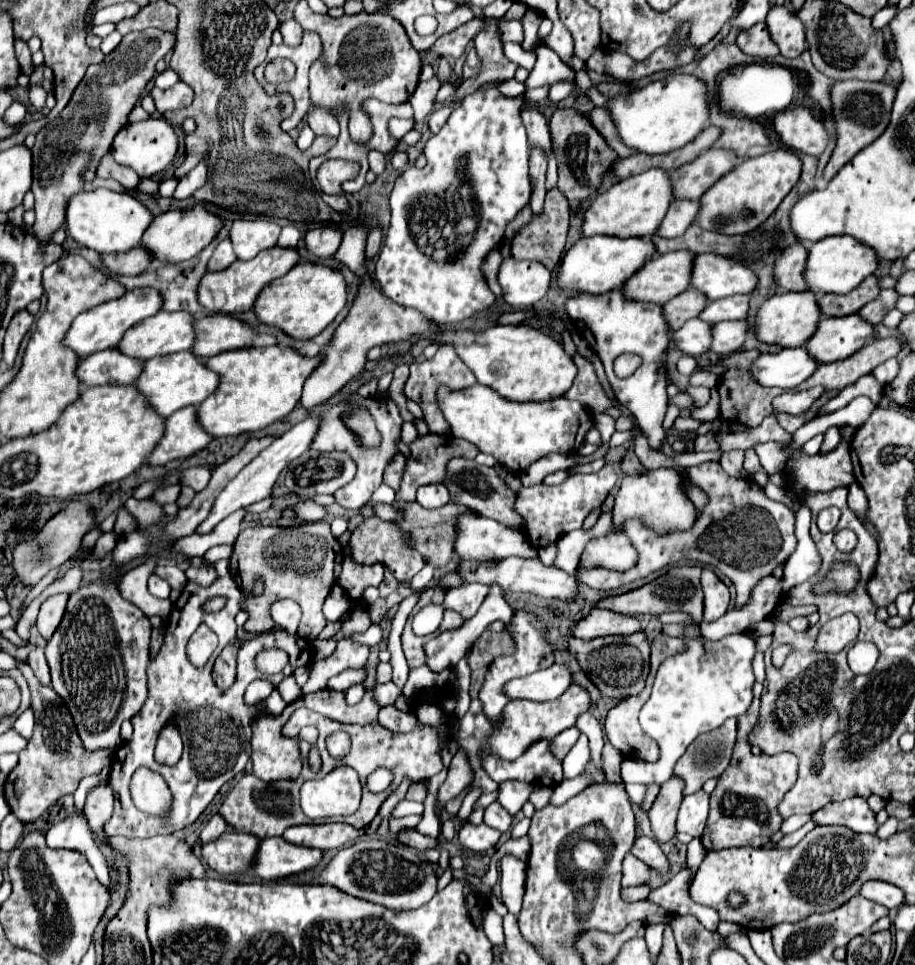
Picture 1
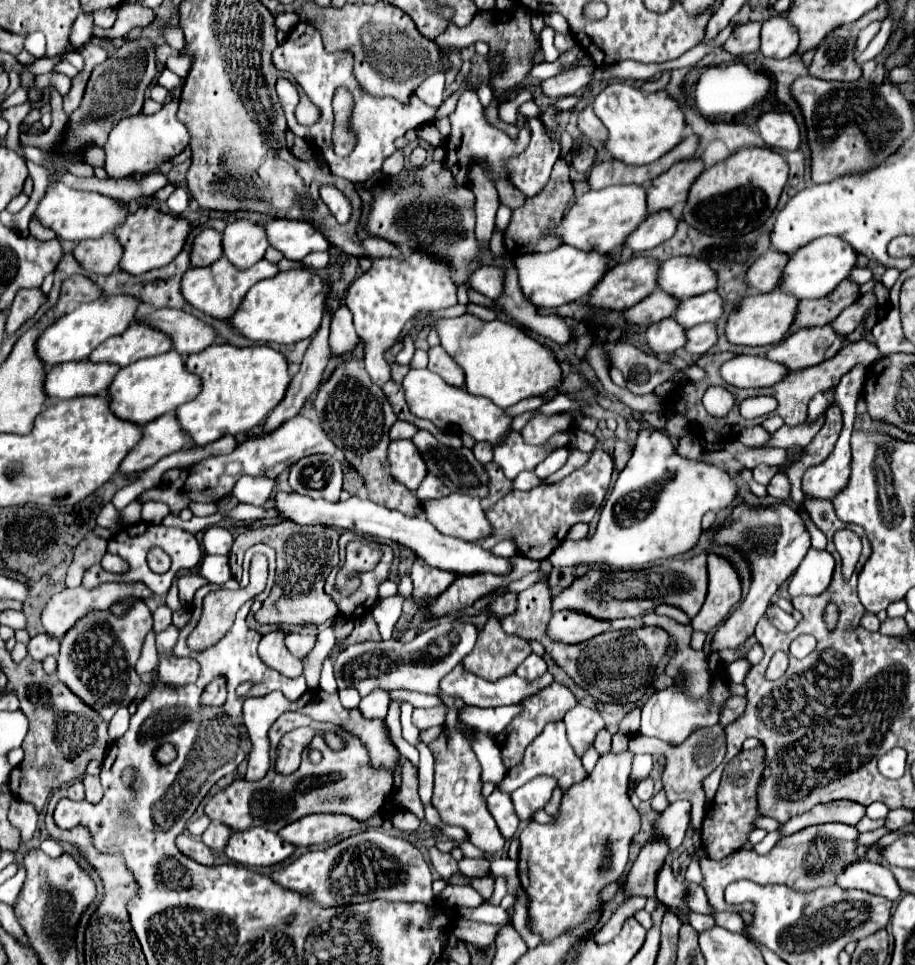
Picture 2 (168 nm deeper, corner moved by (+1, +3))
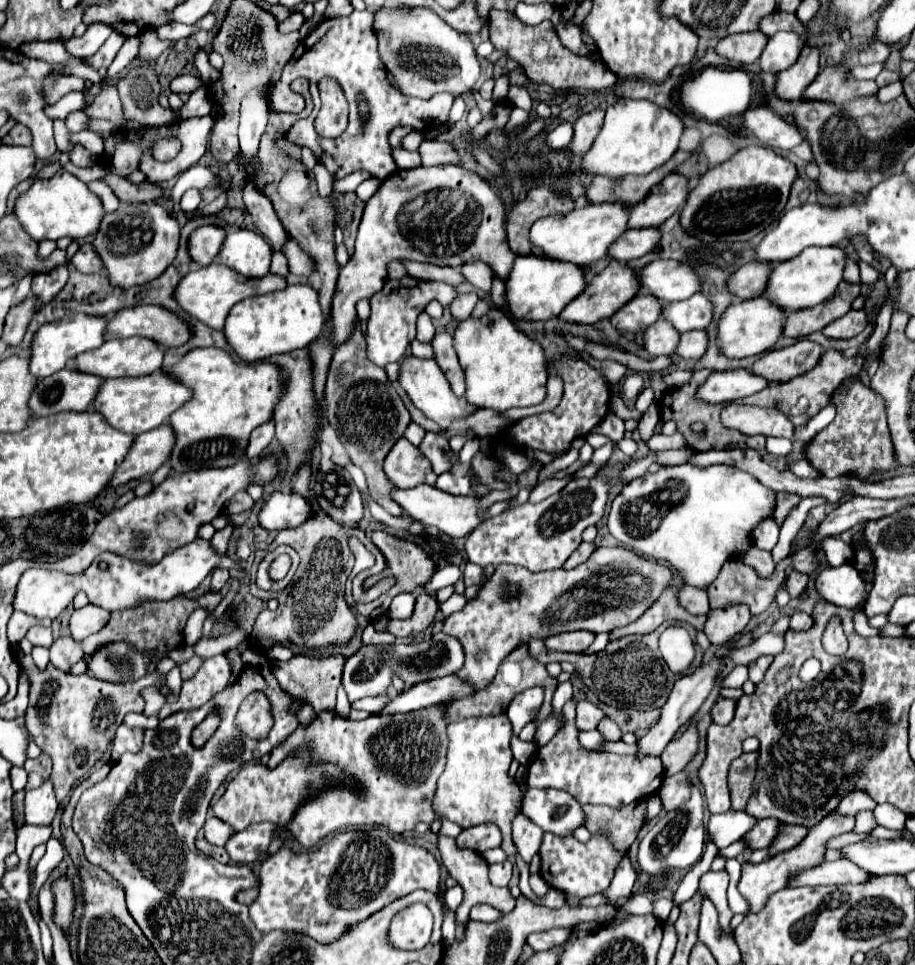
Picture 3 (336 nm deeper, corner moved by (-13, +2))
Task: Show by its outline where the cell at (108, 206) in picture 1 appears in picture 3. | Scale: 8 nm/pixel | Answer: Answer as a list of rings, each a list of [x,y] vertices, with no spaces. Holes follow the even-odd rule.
[[[59,171],[57,175],[45,181],[35,179],[31,189],[17,199],[15,215],[35,241],[41,239],[57,241],[61,237],[71,237],[73,241],[79,241],[99,231],[99,225],[105,217],[105,209],[101,199],[95,197],[95,193],[91,193],[85,183],[81,183],[67,171]]]

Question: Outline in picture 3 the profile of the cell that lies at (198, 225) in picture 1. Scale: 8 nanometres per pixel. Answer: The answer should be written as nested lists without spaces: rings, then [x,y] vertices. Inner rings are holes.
[[[159,203],[121,205],[115,213],[107,213],[95,235],[95,249],[103,259],[109,281],[119,287],[133,287],[153,281],[171,265],[179,249],[181,227]]]

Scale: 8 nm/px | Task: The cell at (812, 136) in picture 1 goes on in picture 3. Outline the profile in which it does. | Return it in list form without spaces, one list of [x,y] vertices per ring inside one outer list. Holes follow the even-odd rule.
[[[767,107],[747,109],[743,113],[743,123],[767,147],[789,151],[805,141],[803,133],[799,129],[795,129],[793,123],[787,123],[781,115],[769,111]]]

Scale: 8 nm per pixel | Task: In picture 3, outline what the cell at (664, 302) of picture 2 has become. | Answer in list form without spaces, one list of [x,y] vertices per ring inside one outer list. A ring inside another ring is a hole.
[[[637,293],[635,299],[631,299],[623,309],[619,309],[611,323],[619,331],[631,331],[631,333],[645,333],[647,327],[651,327],[655,321],[659,321],[659,313],[663,313],[663,305],[657,297],[651,297],[651,293]]]

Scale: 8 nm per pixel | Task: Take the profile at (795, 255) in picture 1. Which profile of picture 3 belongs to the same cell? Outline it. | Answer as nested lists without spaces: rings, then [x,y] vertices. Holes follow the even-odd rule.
[[[751,261],[729,277],[729,291],[739,301],[761,297],[763,289],[767,289],[767,273],[771,273],[771,265]]]

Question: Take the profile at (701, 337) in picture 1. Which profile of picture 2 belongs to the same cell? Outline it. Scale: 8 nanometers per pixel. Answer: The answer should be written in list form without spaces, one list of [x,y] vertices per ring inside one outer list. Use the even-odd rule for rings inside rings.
[[[665,318],[647,328],[645,340],[655,354],[671,354],[685,346],[685,328],[681,328],[675,320]]]

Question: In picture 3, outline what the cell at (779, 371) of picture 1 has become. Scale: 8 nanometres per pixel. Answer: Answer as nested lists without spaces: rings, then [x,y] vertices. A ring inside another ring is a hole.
[[[733,369],[733,371],[715,371],[709,379],[699,387],[697,397],[705,403],[731,403],[753,393],[759,393],[769,383],[763,377],[755,377],[747,373],[747,369]]]

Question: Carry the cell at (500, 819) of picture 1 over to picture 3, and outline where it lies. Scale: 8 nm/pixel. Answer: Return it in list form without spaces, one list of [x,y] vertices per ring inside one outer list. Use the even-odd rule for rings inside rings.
[[[517,809],[513,819],[513,843],[525,863],[531,863],[531,857],[539,851],[541,837],[543,837],[543,829],[527,821],[527,817],[523,817],[523,811]]]

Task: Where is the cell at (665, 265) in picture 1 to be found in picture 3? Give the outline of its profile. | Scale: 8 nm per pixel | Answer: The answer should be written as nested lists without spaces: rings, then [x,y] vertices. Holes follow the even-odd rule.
[[[611,261],[609,267],[595,275],[589,281],[587,289],[579,297],[575,297],[559,317],[569,323],[597,323],[601,319],[609,319],[611,313],[619,311],[623,303],[627,303],[631,297],[635,297],[635,293],[639,293],[639,285],[635,285],[635,273],[637,269],[631,269],[627,263]]]

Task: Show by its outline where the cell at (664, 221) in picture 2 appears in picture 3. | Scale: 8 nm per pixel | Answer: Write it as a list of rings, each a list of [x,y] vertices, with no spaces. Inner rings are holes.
[[[647,227],[647,229],[629,229],[625,231],[609,249],[609,255],[617,261],[631,261],[637,257],[643,257],[645,253],[651,253],[659,247],[661,231],[659,227]]]

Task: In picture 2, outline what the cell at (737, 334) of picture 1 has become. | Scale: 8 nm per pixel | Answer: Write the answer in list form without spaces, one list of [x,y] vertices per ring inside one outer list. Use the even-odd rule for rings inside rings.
[[[699,324],[699,326],[687,328],[685,336],[687,336],[687,344],[683,346],[685,352],[693,356],[703,356],[715,344],[717,330],[713,324]]]

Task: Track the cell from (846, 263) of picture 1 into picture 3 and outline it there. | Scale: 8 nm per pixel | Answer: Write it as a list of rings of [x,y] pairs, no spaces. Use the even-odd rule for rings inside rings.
[[[807,247],[805,251],[801,251],[801,255],[773,265],[767,297],[785,311],[815,307],[827,301],[827,297],[831,297],[831,293],[835,293],[835,289],[839,287],[839,283],[843,281],[843,269],[847,259],[849,255],[839,247]]]

